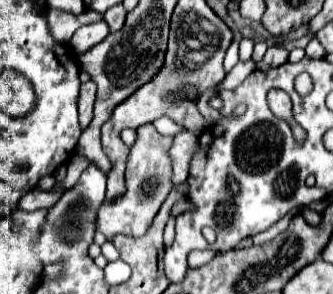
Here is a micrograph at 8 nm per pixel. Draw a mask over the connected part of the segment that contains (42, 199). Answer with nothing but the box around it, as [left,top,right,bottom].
[18,187,62,211]

